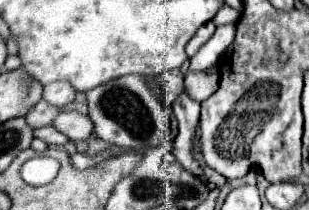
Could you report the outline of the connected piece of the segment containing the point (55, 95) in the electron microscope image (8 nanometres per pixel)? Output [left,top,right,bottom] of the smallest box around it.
[42,81,76,109]

